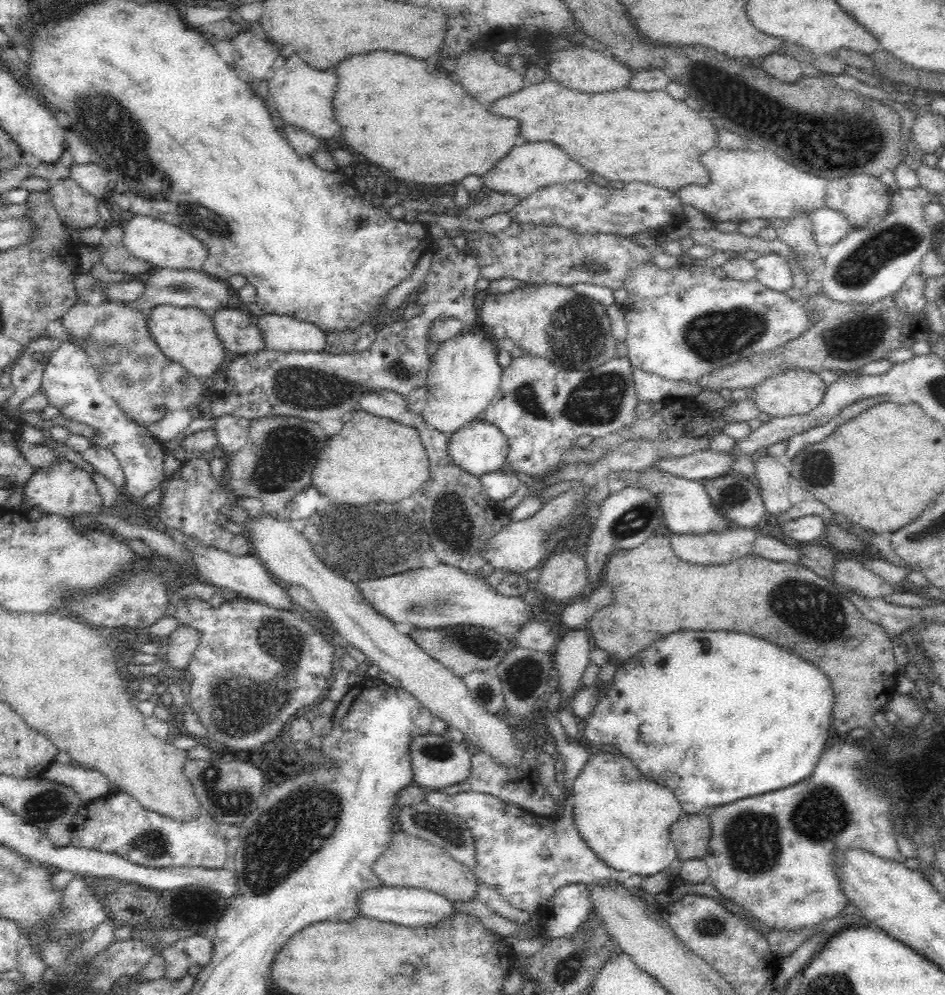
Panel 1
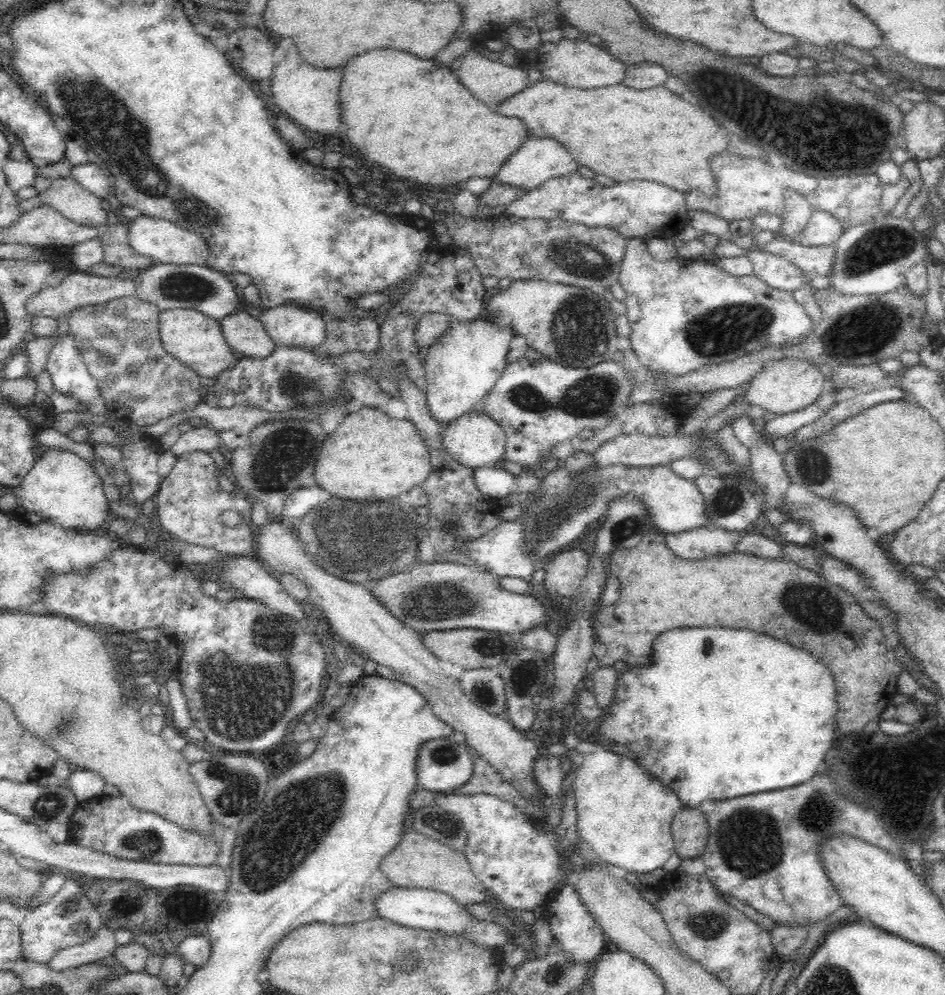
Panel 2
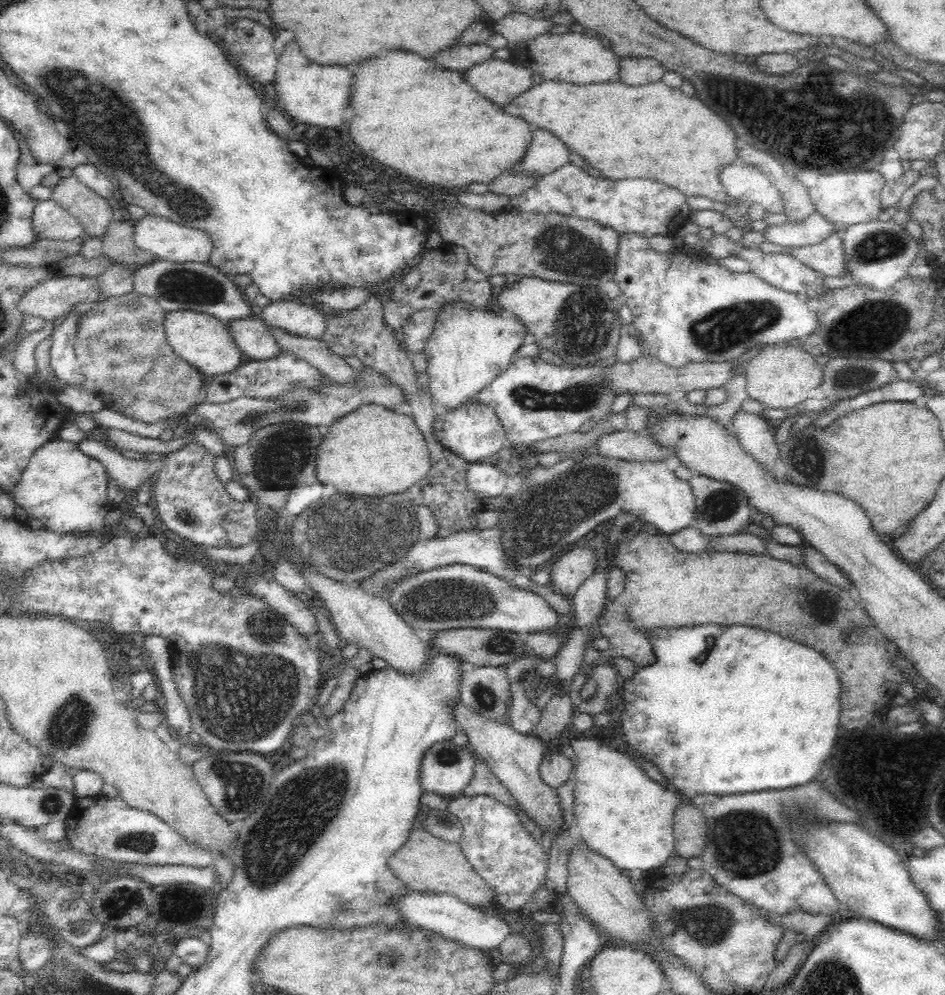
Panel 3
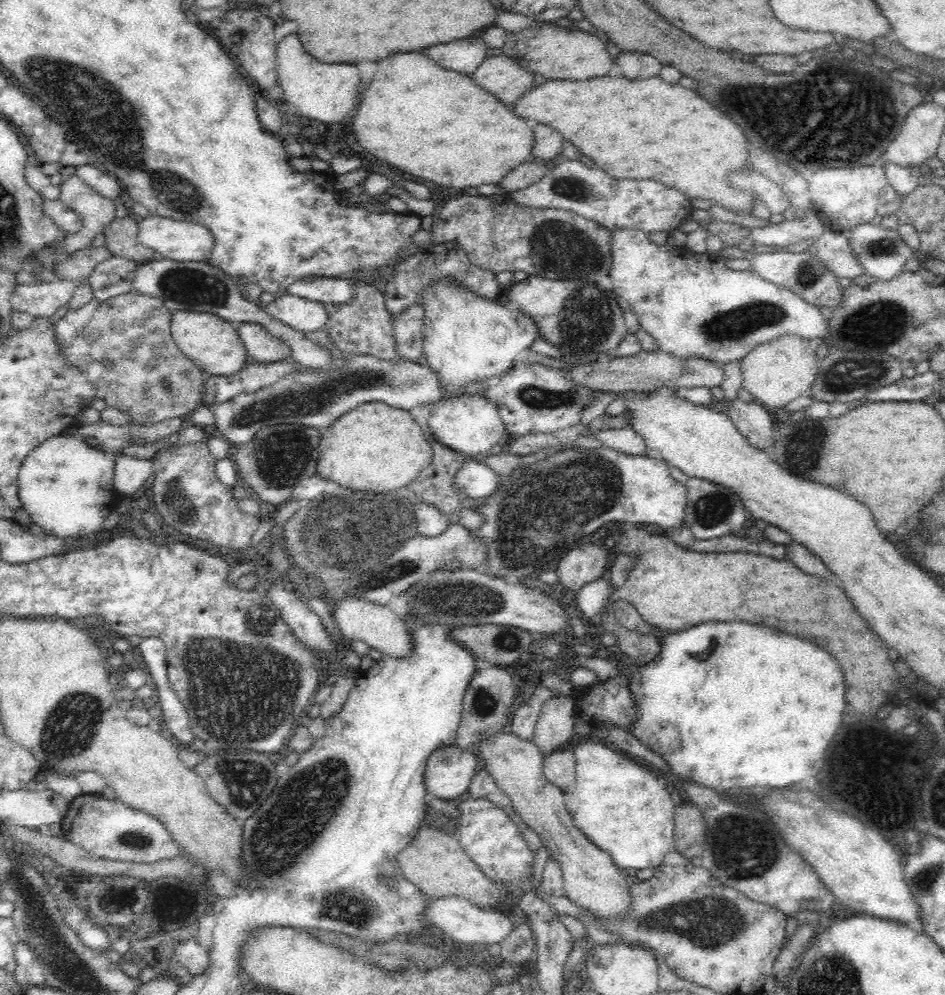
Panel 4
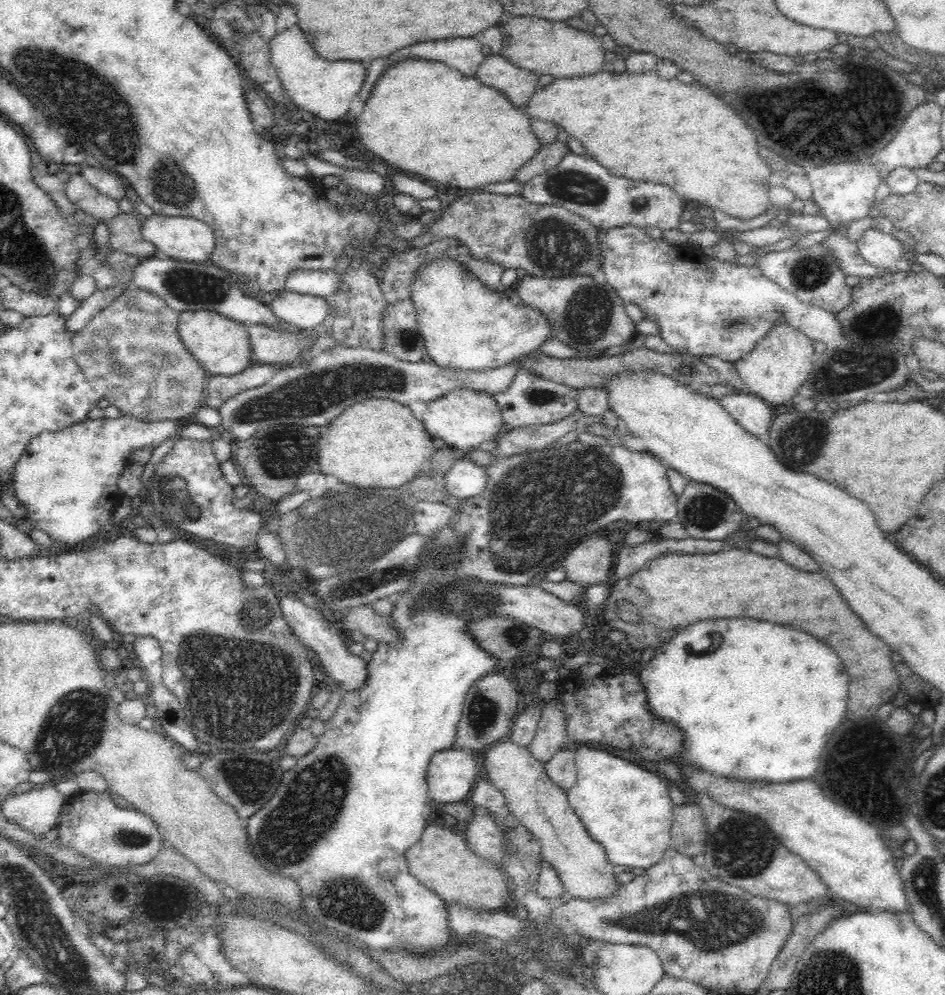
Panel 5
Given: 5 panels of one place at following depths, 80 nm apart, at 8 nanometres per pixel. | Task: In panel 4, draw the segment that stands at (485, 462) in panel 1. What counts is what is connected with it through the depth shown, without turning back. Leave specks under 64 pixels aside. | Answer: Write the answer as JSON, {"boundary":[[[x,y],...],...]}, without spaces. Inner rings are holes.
{"boundary":[[[468,393],[440,402],[438,408],[428,417],[428,428],[440,445],[464,455],[469,460],[480,460],[488,456],[493,447],[502,446],[507,440],[505,425],[500,419],[498,408],[485,396],[477,393]]]}

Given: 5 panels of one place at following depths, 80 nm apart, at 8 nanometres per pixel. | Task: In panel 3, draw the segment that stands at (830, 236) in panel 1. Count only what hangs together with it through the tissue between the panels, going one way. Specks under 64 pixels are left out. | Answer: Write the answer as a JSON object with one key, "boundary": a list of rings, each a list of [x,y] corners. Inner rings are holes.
{"boundary":[[[817,211],[799,223],[782,223],[769,229],[761,228],[765,241],[782,247],[808,246],[824,242],[831,234],[841,233]]]}

